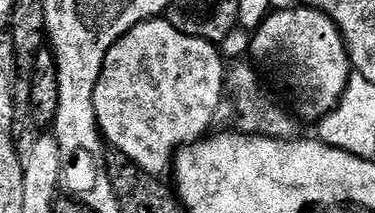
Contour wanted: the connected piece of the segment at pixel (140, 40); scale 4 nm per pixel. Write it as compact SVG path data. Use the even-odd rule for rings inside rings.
M163 17L149 18L130 28L110 48L94 88L94 112L101 135L146 173L163 175L163 170L165 173L173 165L177 150L200 141L213 129L220 97L226 94L226 65L216 50L217 43L184 35Z

